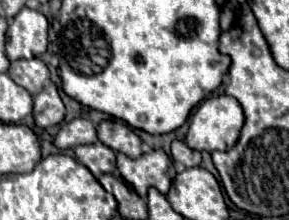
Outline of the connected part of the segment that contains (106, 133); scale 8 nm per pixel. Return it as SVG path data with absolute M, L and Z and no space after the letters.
M103 120L97 126L97 136L105 146L113 148L115 152L121 152L129 158L141 156L141 138L123 120Z

